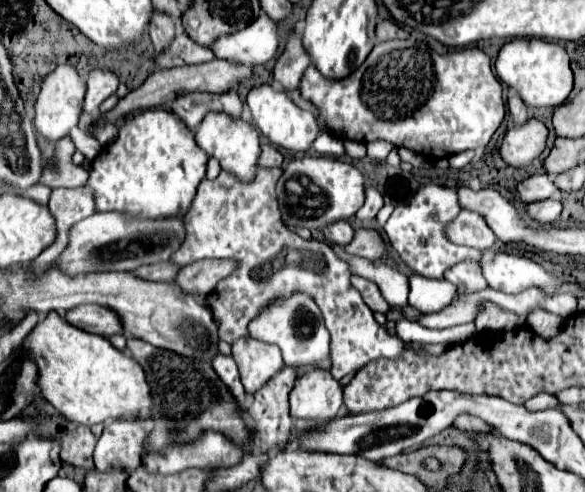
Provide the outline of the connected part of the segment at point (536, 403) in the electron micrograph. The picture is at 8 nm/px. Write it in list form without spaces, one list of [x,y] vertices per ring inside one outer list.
[[[539,393],[537,397],[531,397],[525,407],[529,411],[543,411],[543,409],[551,409],[551,407],[557,407],[557,397],[555,395],[545,395],[545,393]]]

